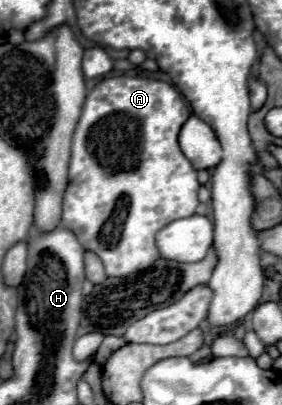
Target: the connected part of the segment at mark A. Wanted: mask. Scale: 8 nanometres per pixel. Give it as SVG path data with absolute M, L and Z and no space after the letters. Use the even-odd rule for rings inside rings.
M119 75L119 77L107 77L101 83L95 85L95 89L87 95L85 107L83 107L83 115L77 123L75 135L73 135L73 147L71 147L71 163L69 163L69 185L65 189L63 195L63 219L61 225L69 231L73 231L79 239L79 243L83 245L85 251L95 253L103 265L105 265L105 273L107 277L129 277L131 273L143 271L145 267L151 267L155 261L161 259L159 249L155 245L155 235L161 227L169 225L175 219L183 219L183 217L191 217L199 205L199 181L197 181L197 171L193 169L193 165L189 163L189 159L181 153L179 145L177 145L177 133L181 129L181 125L185 123L185 119L191 115L191 107L189 103L183 99L183 95L177 91L175 85L159 81L159 79L149 79L149 77L129 77L129 75Z

